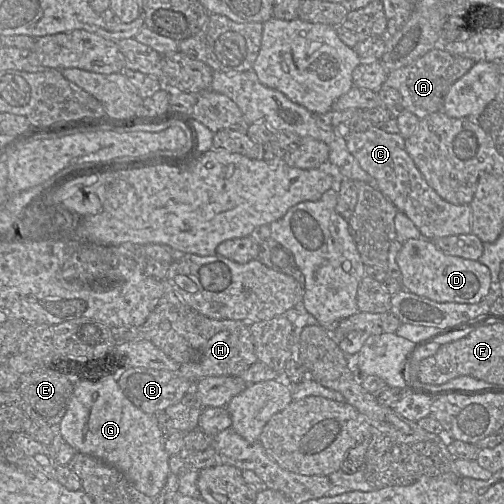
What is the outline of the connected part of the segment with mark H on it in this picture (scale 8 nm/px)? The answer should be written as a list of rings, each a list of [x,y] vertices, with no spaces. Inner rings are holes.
[[[166,278],[163,281],[164,293],[143,325],[133,327],[130,331],[126,330],[128,328],[111,328],[117,344],[120,341],[131,340],[148,340],[152,342],[164,354],[177,363],[177,373],[192,383],[211,376],[240,376],[242,372],[258,361],[250,331],[251,323],[237,320],[216,320],[203,316],[193,310],[179,297],[168,284]]]

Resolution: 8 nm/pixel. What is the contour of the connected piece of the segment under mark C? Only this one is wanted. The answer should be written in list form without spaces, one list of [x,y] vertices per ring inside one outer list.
[[[371,126],[364,132],[348,133],[345,139],[348,151],[377,181],[379,191],[413,222],[424,238],[434,240],[472,232],[470,205],[451,204],[427,184],[406,152],[405,139],[399,133],[391,134]]]

